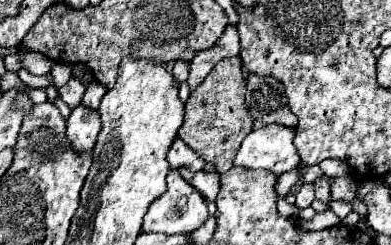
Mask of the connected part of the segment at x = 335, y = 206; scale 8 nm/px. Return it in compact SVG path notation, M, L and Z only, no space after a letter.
M331 201L331 211L333 211L339 219L345 219L345 217L353 211L353 207L351 207L349 201Z

